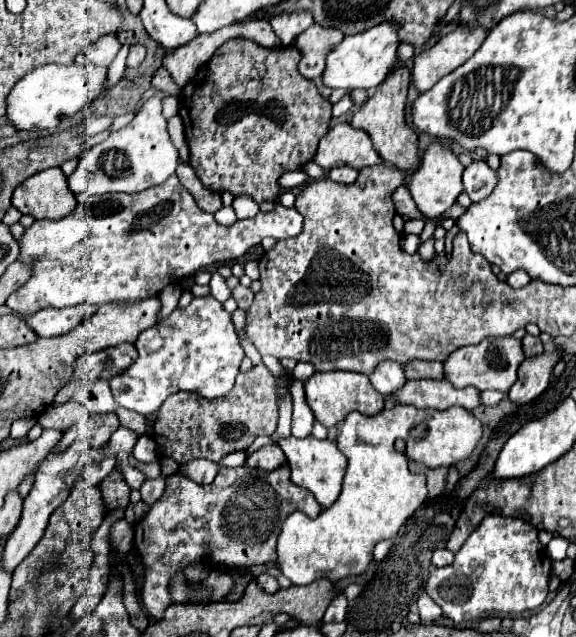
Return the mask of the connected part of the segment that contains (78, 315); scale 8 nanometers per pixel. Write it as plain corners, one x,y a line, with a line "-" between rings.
78,304
72,308
44,308
24,320
30,324
32,330
36,330
38,336
48,338
48,336
68,334
80,322
90,318
94,314
94,310
96,310
96,306
92,306
92,304

